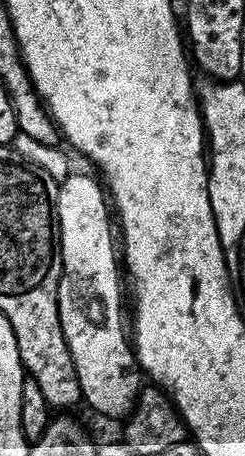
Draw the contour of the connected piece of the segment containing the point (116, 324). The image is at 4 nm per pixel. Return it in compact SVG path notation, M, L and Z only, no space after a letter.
M72 171L64 181L59 182L59 250L63 256L63 274L59 280L59 314L61 331L69 343L69 355L73 355L73 367L77 371L83 401L91 404L103 417L123 419L137 404L141 392L141 370L135 360L128 330L127 333L123 330L123 289L119 286L121 265L117 260L116 238L115 241L111 238L113 221L112 218L111 221L107 218L109 201L105 196L104 186L96 178L95 181L87 173Z

